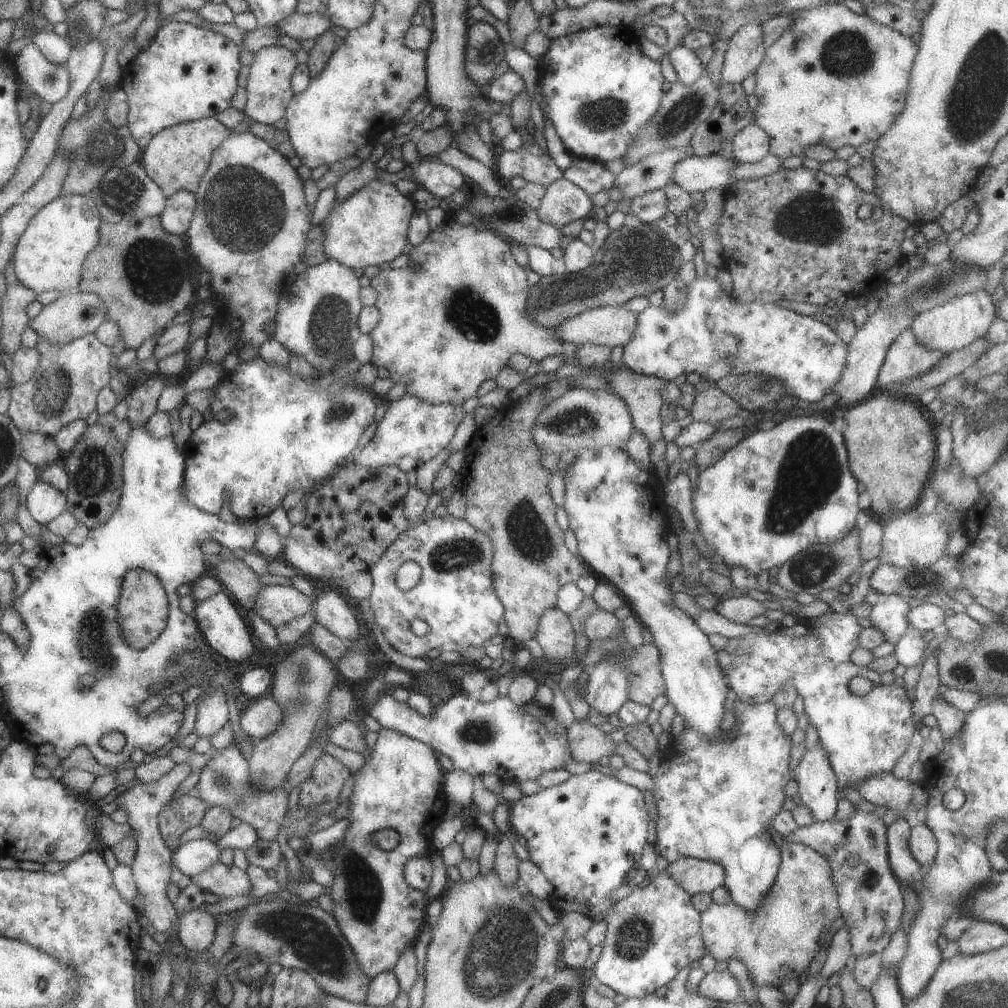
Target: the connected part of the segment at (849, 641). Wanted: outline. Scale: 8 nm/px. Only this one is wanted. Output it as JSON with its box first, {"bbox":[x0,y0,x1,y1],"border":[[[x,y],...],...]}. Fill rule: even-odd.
{"bbox":[717,610,915,797],"border":[[[828,610],[825,613],[826,616],[798,621],[792,627],[780,626],[773,632],[764,632],[759,627],[752,633],[728,639],[717,661],[733,698],[746,706],[768,702],[786,684],[796,688],[798,698],[804,700],[808,722],[816,728],[817,742],[834,770],[840,797],[843,797],[846,789],[857,789],[858,784],[872,774],[892,773],[915,733],[912,699],[897,684],[884,686],[878,672],[867,666],[850,665],[850,653],[858,647],[858,634],[863,628],[857,616],[851,611],[840,614]],[[856,676],[868,678],[873,684],[865,696],[855,696],[848,689],[848,682]]]}

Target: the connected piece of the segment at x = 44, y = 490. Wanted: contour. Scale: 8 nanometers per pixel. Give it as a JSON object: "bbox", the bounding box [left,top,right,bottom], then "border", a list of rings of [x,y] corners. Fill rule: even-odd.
{"bbox":[24,480,67,525],"border":[[[40,480],[36,481],[34,486],[28,490],[28,496],[24,498],[24,504],[30,516],[36,522],[46,525],[67,510],[65,492]]]}

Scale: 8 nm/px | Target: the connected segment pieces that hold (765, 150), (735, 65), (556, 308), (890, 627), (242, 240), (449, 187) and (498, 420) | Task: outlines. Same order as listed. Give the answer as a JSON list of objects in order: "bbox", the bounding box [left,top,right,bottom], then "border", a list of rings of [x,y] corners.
[{"bbox":[731,122,771,163],"border":[[[755,122],[742,128],[731,142],[733,158],[740,163],[755,163],[771,152],[768,134]]]},{"bbox":[721,22,765,83],"border":[[[749,22],[730,38],[722,64],[721,81],[741,83],[752,76],[765,55],[762,25]]]},{"bbox":[526,215,683,328],"border":[[[626,215],[624,224],[618,230],[609,231],[603,245],[595,250],[594,262],[583,271],[576,273],[566,273],[564,276],[550,275],[541,277],[535,284],[526,299],[526,316],[542,326],[542,328],[554,328],[560,322],[598,307],[619,307],[620,304],[632,300],[634,297],[649,297],[652,292],[661,290],[669,282],[672,282],[679,273],[679,266],[683,263],[678,252],[678,245],[669,238],[667,234],[658,226],[658,223],[642,223],[638,218]]]},{"bbox":[870,594,909,646],"border":[[[885,594],[872,607],[870,616],[872,627],[884,632],[884,642],[896,646],[908,626],[909,597]]]},{"bbox":[186,131,314,350],"border":[[[230,131],[230,136],[214,150],[210,166],[208,166],[208,170],[206,170],[204,176],[202,176],[202,180],[200,180],[200,184],[196,189],[195,211],[186,234],[188,235],[188,250],[192,253],[200,266],[211,275],[210,286],[212,292],[214,292],[214,295],[223,296],[223,308],[225,309],[223,316],[234,316],[234,318],[242,320],[242,328],[240,328],[240,332],[236,332],[236,334],[238,334],[238,338],[236,338],[236,343],[238,343],[237,347],[235,347],[236,350],[246,344],[250,345],[252,348],[260,348],[264,342],[273,338],[273,335],[265,330],[265,326],[269,322],[276,320],[278,307],[280,306],[280,296],[282,296],[282,292],[284,292],[282,286],[284,286],[284,283],[288,282],[290,276],[293,275],[294,267],[298,262],[302,262],[302,256],[304,256],[304,252],[306,252],[306,250],[304,250],[304,248],[306,248],[306,234],[308,234],[310,228],[314,227],[310,220],[310,210],[308,210],[308,206],[306,206],[306,198],[303,193],[303,180],[300,179],[296,169],[290,164],[289,160],[274,148],[270,147],[268,142],[257,138],[254,134],[251,134],[250,131]]]},{"bbox":[412,158,464,199],"border":[[[437,158],[423,159],[412,167],[412,171],[416,187],[441,199],[454,194],[464,184],[460,171]]]},{"bbox":[461,377,592,642],"border":[[[571,377],[549,381],[539,385],[520,404],[511,403],[498,410],[487,424],[476,428],[471,442],[465,447],[464,462],[461,467],[462,494],[466,498],[464,519],[478,532],[488,534],[493,546],[492,582],[494,592],[504,607],[503,620],[509,635],[518,642],[528,642],[534,638],[540,616],[555,606],[558,591],[566,583],[576,582],[580,576],[592,572],[591,568],[578,556],[570,552],[564,543],[564,531],[556,522],[556,505],[548,492],[550,471],[542,468],[542,450],[532,440],[532,426],[540,410],[544,410],[555,398],[568,392]]]}]

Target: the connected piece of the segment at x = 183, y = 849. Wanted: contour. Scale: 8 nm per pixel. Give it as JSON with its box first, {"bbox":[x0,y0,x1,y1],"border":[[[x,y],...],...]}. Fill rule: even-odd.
{"bbox":[171,839,220,876],"border":[[[196,839],[179,845],[171,852],[171,867],[175,866],[186,876],[206,872],[206,868],[218,864],[220,848],[208,839]]]}

